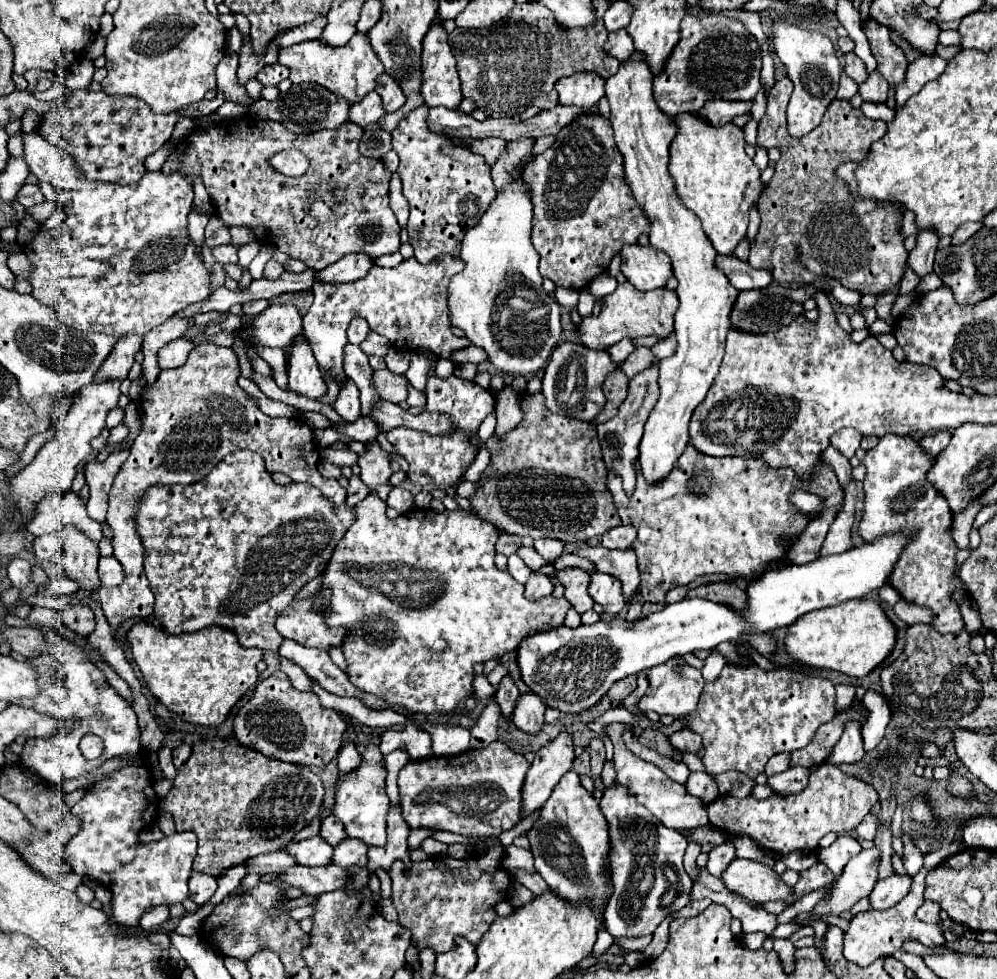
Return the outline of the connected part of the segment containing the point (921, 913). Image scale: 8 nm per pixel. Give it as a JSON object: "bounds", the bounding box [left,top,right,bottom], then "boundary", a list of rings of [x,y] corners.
{"bounds":[917,901,939,923],"boundary":[[[925,901],[919,909],[917,909],[917,919],[921,919],[923,923],[939,923],[939,905],[935,901]]]}

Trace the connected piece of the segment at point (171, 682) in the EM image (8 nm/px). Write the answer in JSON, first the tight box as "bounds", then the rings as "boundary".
{"bounds":[127,623,263,727],"boundary":[[[135,623],[127,635],[133,659],[139,665],[149,691],[183,721],[203,727],[221,725],[233,705],[257,683],[255,665],[263,659],[261,649],[245,649],[233,631],[205,627],[195,633],[167,635],[151,623]]]}

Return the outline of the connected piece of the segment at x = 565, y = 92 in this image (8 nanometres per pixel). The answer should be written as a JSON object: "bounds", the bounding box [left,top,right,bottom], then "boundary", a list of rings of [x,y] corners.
{"bounds":[555,73,605,107],"boundary":[[[575,73],[557,81],[555,89],[559,93],[561,105],[593,107],[605,95],[605,79],[597,73]]]}

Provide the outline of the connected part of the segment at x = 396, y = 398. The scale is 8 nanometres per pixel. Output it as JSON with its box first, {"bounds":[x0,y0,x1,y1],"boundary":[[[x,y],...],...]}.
{"bounds":[373,369,407,403],"boundary":[[[389,369],[375,371],[375,375],[373,375],[373,385],[377,387],[379,395],[381,395],[385,401],[401,403],[401,401],[405,401],[405,397],[407,397],[407,379],[393,375]]]}

